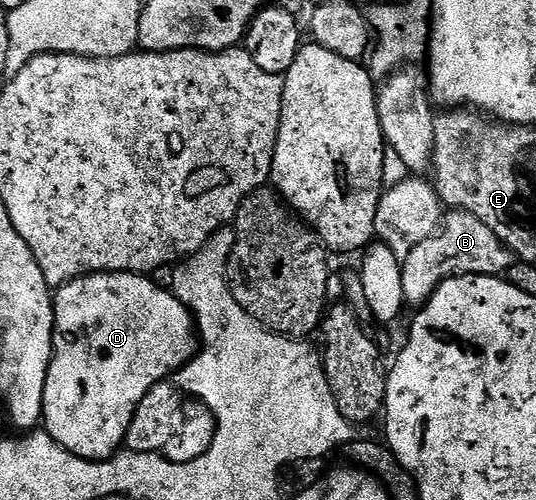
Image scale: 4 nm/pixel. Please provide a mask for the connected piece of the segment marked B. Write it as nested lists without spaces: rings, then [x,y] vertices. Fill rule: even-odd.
[[[451,210],[444,213],[438,230],[417,244],[407,258],[402,259],[403,301],[408,307],[422,307],[431,293],[447,278],[459,278],[463,274],[499,276],[511,267],[512,261],[511,251],[495,235],[493,228],[481,224],[481,220],[469,212]]]

